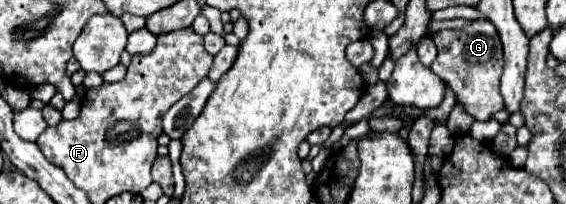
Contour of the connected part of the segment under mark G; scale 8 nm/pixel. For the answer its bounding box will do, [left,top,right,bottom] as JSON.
[432,21,504,121]

